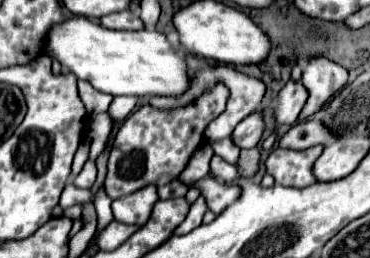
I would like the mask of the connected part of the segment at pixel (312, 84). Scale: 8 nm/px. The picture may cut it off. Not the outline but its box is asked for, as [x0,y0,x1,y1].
[300,56,348,120]

